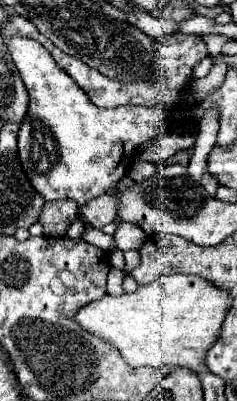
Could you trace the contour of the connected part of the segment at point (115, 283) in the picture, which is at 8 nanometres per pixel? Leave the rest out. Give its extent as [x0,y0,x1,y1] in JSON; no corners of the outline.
[108,265,126,293]

